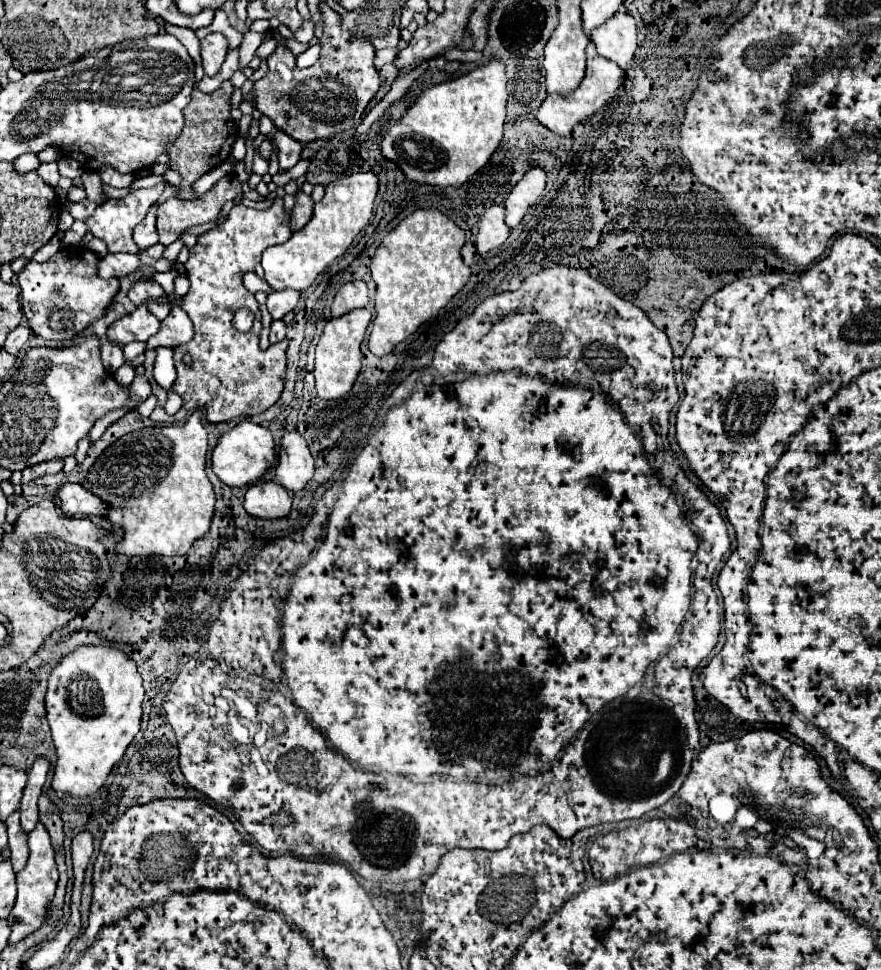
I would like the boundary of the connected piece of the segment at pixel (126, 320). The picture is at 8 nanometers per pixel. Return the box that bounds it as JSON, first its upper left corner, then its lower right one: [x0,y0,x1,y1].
[108,306,162,346]

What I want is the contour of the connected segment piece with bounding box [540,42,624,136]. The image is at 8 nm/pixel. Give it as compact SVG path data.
M592 42L588 44L586 54L588 54L586 76L580 82L578 90L574 90L574 94L570 94L570 98L558 98L558 94L550 94L550 96L546 96L546 100L540 106L540 124L558 136L570 136L574 126L584 122L592 114L596 114L604 104L608 104L620 86L620 78L624 72L614 62L598 56Z

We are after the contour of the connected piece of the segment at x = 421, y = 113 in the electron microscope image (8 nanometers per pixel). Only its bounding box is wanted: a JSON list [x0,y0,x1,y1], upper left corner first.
[382,60,508,186]

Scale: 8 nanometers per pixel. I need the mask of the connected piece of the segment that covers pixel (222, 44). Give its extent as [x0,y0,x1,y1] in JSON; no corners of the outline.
[202,32,230,76]

